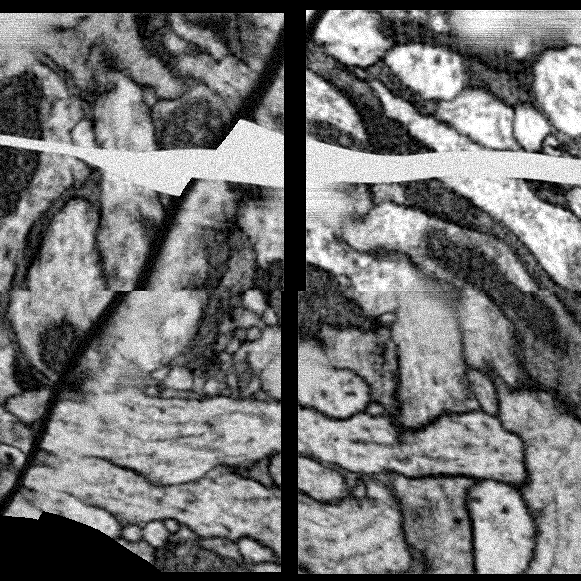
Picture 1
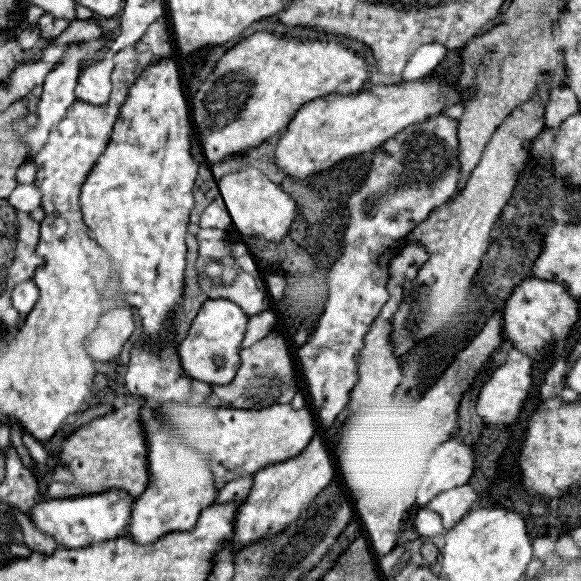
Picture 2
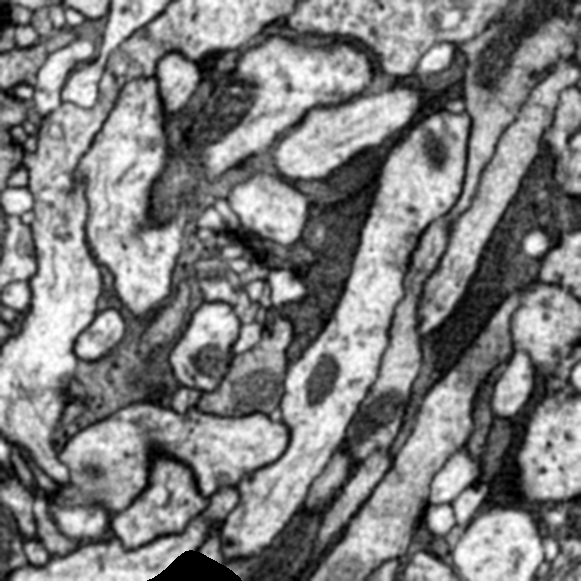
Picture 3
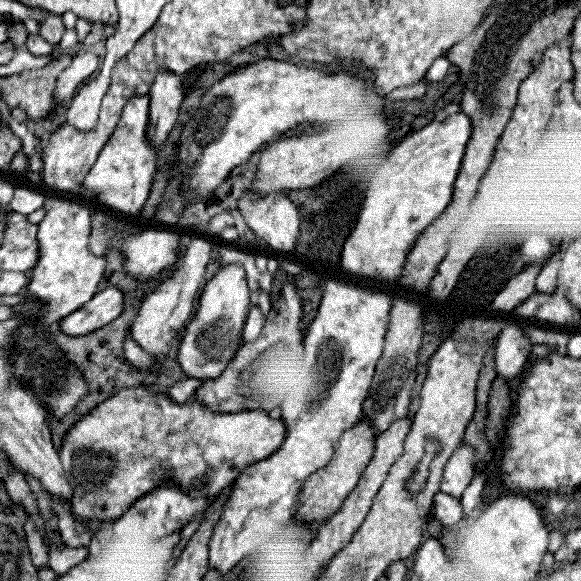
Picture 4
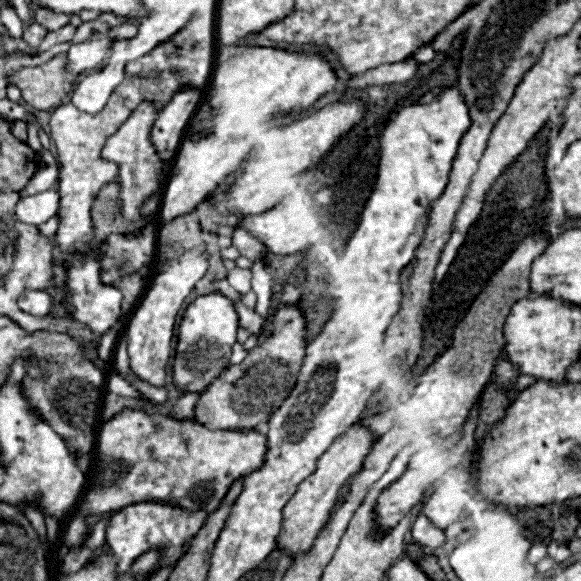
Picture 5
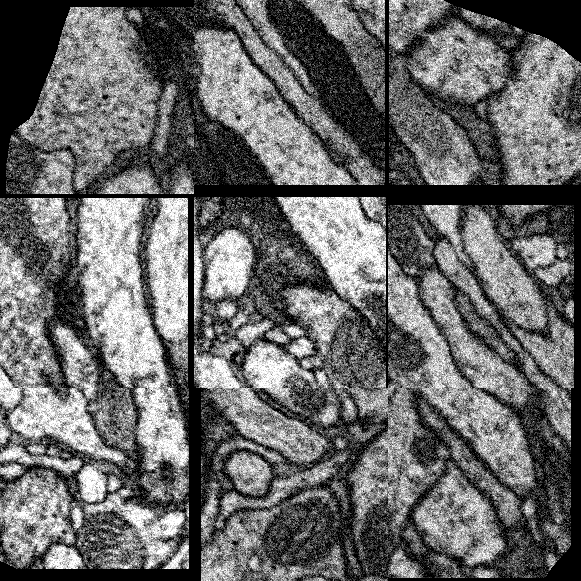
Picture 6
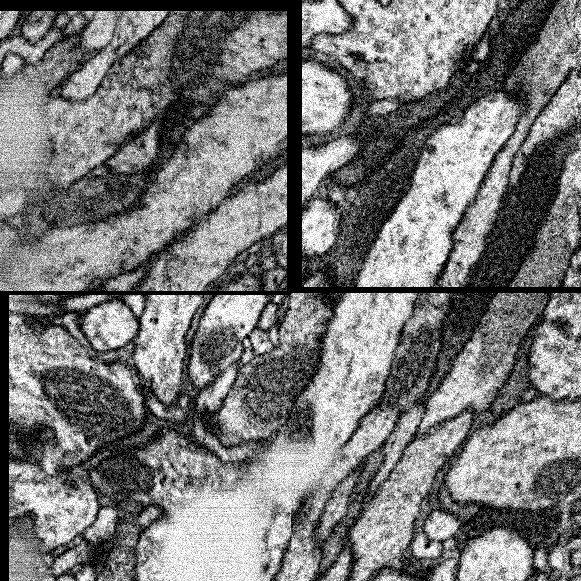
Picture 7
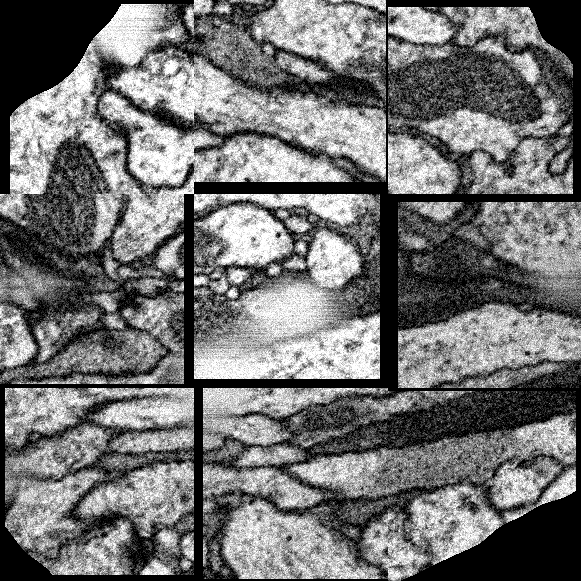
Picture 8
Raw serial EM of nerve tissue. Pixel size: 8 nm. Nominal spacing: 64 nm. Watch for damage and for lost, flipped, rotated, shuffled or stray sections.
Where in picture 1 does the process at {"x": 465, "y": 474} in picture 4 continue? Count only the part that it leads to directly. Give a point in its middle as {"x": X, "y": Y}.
{"x": 478, "y": 114}

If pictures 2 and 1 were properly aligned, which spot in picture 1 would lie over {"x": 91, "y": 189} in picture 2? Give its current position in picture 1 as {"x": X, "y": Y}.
{"x": 149, "y": 477}

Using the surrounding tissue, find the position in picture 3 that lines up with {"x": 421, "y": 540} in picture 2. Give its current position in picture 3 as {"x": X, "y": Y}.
{"x": 436, "y": 535}

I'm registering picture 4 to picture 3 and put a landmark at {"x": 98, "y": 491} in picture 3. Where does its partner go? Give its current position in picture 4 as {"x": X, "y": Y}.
{"x": 99, "y": 493}

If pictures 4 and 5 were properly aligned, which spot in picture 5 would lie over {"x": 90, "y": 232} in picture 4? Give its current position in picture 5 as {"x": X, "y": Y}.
{"x": 103, "y": 252}

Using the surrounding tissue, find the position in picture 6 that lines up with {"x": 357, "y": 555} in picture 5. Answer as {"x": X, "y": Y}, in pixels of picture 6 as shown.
{"x": 545, "y": 336}

